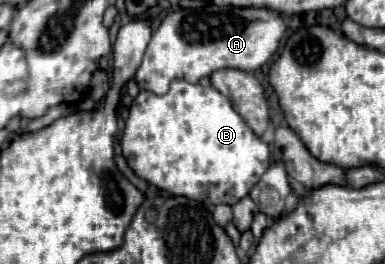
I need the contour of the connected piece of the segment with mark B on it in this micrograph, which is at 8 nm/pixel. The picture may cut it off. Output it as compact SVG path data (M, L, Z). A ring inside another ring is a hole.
M174 80L170 90L162 96L142 90L132 106L122 136L122 154L128 166L146 182L174 196L186 196L204 204L236 204L242 196L250 194L250 188L258 184L260 176L270 166L270 148L260 136L238 116L230 100L222 96L214 86L190 84L186 80Z

